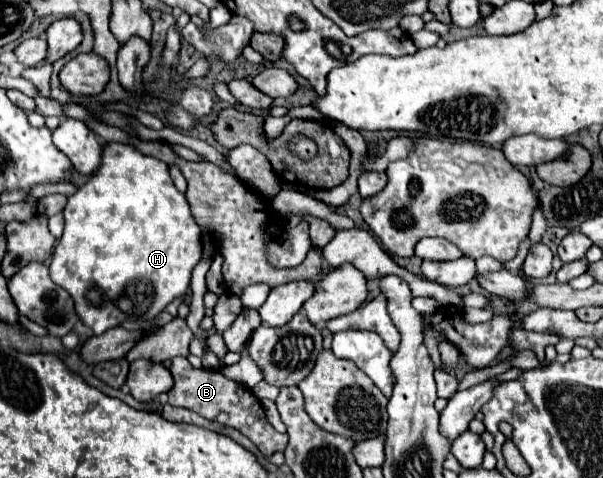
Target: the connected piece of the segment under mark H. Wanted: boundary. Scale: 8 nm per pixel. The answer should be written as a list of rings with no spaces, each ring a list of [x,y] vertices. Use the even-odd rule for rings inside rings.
[[[109,143],[105,145],[103,149],[103,159],[101,159],[101,167],[97,169],[97,173],[77,189],[77,193],[73,193],[71,197],[67,197],[67,205],[63,209],[63,215],[65,215],[65,231],[63,231],[63,237],[59,239],[55,251],[53,251],[53,257],[51,257],[51,279],[63,287],[65,291],[69,291],[69,295],[73,297],[73,307],[81,319],[81,323],[85,327],[89,327],[95,335],[101,335],[105,333],[107,329],[113,329],[113,327],[119,327],[125,323],[125,317],[129,323],[145,323],[145,321],[151,321],[153,317],[157,317],[171,301],[179,299],[179,297],[185,297],[187,291],[189,291],[189,283],[191,283],[191,273],[193,273],[193,267],[201,261],[201,227],[195,223],[191,211],[189,211],[189,203],[185,199],[183,193],[179,193],[169,177],[169,167],[159,161],[159,159],[153,159],[153,157],[147,157],[143,153],[139,153],[135,147],[131,145],[125,145],[125,143]]]

